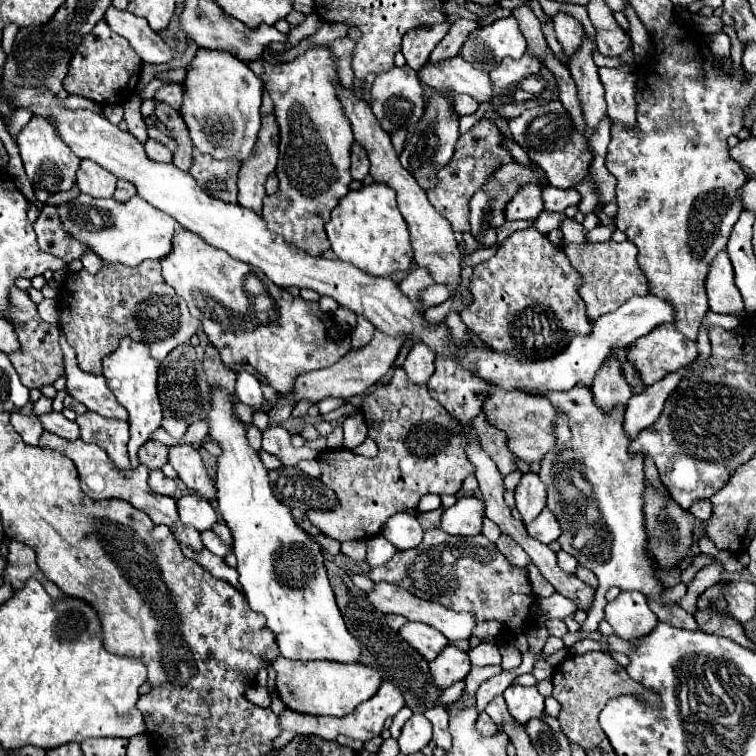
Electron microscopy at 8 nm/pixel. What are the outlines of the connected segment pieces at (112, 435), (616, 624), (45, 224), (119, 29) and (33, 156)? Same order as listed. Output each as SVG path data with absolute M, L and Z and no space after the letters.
M88 411L76 419L80 425L80 439L86 443L94 443L108 453L112 463L118 469L130 469L128 459L128 423L100 417L98 413Z
M622 591L618 599L608 603L606 621L612 625L614 633L626 641L636 641L658 625L658 617L650 611L640 591Z
M46 205L42 209L40 217L34 223L34 231L38 235L38 245L42 247L42 251L60 257L64 263L80 259L80 255L86 251L86 245L76 239L70 239L70 235L64 231L56 207Z
M112 5L112 9L106 9L104 13L104 21L114 33L130 41L144 63L168 63L172 59L170 47L150 29L146 19L136 17L130 11L120 11Z
M32 117L18 133L16 145L20 149L26 175L36 191L36 197L42 203L54 193L54 187L58 183L76 183L76 171L80 167L80 157L74 157L72 149L64 141L60 141L54 125L50 125L50 121L46 121L44 117Z

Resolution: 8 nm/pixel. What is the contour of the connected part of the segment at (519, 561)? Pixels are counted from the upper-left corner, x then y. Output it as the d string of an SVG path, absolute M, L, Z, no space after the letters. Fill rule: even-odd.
M502 533L502 535L498 537L498 541L496 541L496 547L502 551L502 555L504 555L514 567L522 567L522 569L528 567L528 563L530 563L528 553L526 553L520 545L516 545L512 537L506 537L506 535Z

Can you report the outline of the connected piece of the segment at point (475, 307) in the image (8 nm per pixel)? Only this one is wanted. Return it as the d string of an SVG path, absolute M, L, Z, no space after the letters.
M528 227L524 231L514 231L488 261L474 267L470 277L470 293L474 303L460 311L466 327L478 335L478 339L494 351L506 351L518 359L548 359L560 353L572 337L588 335L592 323L586 315L586 305L578 295L582 287L582 275L570 265L562 247L556 247L538 229Z

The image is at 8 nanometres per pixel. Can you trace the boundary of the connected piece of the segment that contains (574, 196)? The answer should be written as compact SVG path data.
M546 185L542 191L542 199L544 199L544 209L562 213L568 205L578 205L582 197L572 187L570 189L556 189L552 185Z

